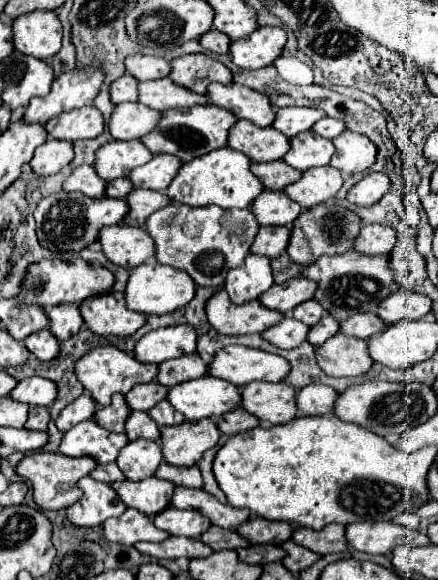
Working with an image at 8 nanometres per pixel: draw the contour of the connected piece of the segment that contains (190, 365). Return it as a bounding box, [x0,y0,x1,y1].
[157,353,207,387]

